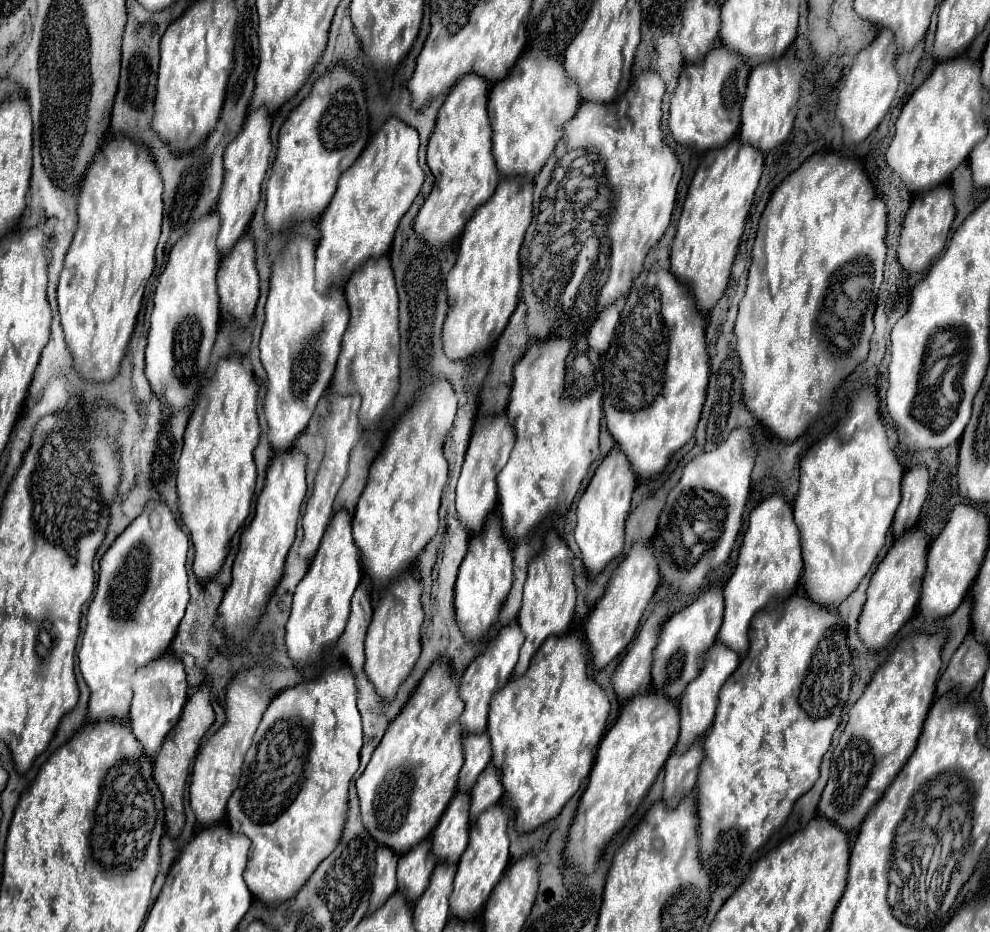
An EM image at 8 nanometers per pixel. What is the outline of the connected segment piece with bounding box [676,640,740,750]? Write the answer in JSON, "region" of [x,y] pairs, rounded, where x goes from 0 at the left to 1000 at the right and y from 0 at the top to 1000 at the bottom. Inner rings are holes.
{"region":[[[723,687],[721,693],[713,700],[711,715],[709,715],[705,727],[701,727],[693,736],[693,740],[687,749],[687,792],[685,792],[685,798],[683,798],[685,805],[691,805],[693,800],[697,800],[705,790],[709,790],[717,781],[717,777],[721,773],[721,766],[723,766],[725,742],[727,742],[729,734],[735,730],[735,725],[745,717],[745,712],[747,712],[747,702],[737,697],[735,693],[731,693],[727,687]]]}

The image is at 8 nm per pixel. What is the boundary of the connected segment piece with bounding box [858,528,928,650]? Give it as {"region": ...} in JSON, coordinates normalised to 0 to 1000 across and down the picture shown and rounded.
{"region":[[[921,567],[917,569],[917,573],[913,573],[903,582],[903,586],[893,597],[893,601],[887,605],[879,622],[877,642],[867,670],[867,682],[877,697],[893,695],[923,659],[935,612],[935,592],[937,592],[937,577],[933,569]]]}

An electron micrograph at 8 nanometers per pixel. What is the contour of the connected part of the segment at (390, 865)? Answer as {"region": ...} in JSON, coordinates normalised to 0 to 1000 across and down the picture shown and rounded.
{"region":[[[382,908],[380,912],[380,936],[376,944],[376,959],[374,959],[374,981],[382,976],[390,964],[400,955],[400,925],[402,916],[390,908]]]}

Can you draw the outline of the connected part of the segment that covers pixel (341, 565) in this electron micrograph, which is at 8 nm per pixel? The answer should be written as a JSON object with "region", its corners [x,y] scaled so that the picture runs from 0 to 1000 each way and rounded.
{"region":[[[343,547],[333,558],[333,564],[325,575],[323,588],[313,603],[309,618],[303,622],[297,635],[295,657],[289,670],[289,695],[295,708],[319,708],[327,693],[337,691],[343,685],[349,672],[349,663],[354,659],[354,642],[364,624],[364,618],[364,599],[356,579],[356,554],[354,549]]]}

